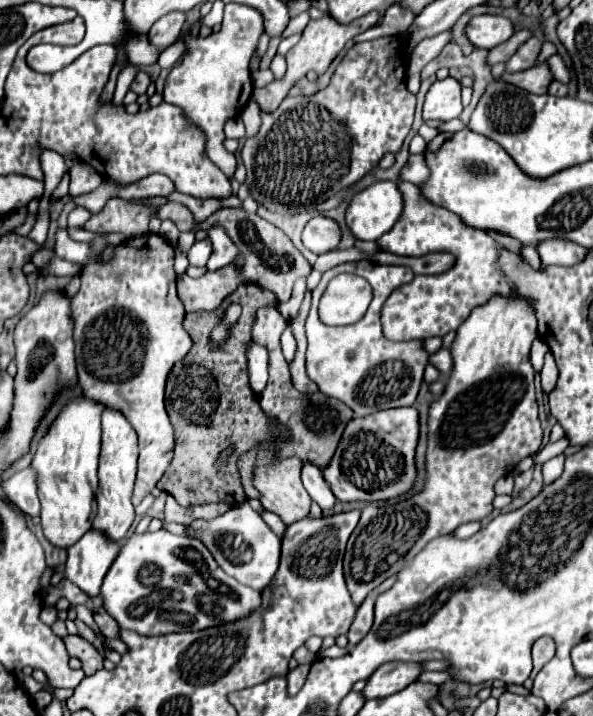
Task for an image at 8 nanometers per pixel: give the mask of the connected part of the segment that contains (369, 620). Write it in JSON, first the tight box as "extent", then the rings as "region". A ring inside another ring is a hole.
{"extent":[347,596,375,648],"region":[[[367,596],[363,600],[363,604],[357,608],[357,614],[355,614],[355,620],[347,632],[347,638],[349,638],[349,648],[355,648],[355,644],[359,640],[363,640],[363,636],[369,632],[371,624],[373,624],[373,602],[375,598],[373,596]]]}

